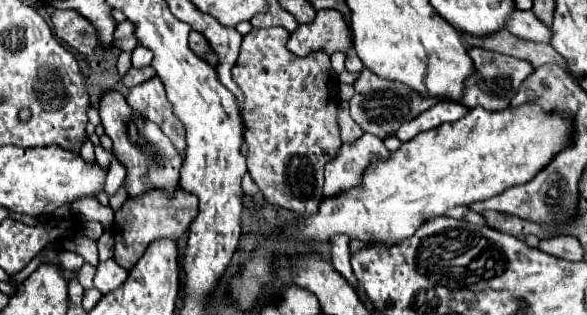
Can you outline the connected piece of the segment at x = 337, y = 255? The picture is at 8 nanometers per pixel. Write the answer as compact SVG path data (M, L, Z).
M338 234L338 238L334 238L334 242L330 242L332 246L332 266L350 282L352 288L358 288L358 282L354 278L352 266L350 266L350 250L348 250L350 238L346 238L346 234Z

